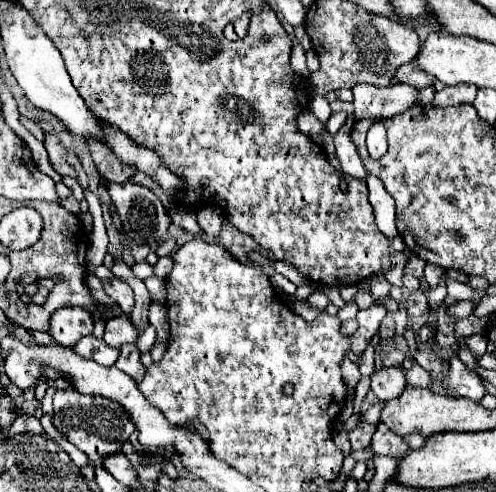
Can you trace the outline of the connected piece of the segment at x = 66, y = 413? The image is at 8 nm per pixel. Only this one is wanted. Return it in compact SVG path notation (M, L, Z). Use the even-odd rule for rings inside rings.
M57 389L53 395L53 415L51 421L57 429L65 433L65 437L81 449L91 467L103 467L103 457L109 457L113 453L121 451L121 445L129 439L129 435L135 431L135 425L131 423L125 409L109 401L105 397L93 397L93 395L81 395L75 393L75 389Z

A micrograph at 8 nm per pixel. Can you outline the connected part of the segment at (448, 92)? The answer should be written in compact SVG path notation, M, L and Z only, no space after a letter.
M453 85L453 87L445 87L443 91L435 93L433 105L435 107L449 107L449 105L471 103L471 101L475 101L475 95L477 95L475 85Z

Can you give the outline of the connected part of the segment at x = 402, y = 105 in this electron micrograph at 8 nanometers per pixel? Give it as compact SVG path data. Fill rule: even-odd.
M361 83L353 87L353 95L355 95L355 101L353 101L355 121L381 119L381 117L387 119L419 103L419 89L411 85L373 87L373 85Z

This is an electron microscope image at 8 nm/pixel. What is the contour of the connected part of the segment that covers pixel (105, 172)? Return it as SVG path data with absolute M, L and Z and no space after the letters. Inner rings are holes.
M90 138L87 140L93 161L99 169L99 173L109 183L125 183L129 181L137 170L118 159L110 149L105 146L102 140Z

